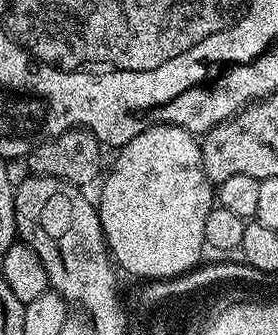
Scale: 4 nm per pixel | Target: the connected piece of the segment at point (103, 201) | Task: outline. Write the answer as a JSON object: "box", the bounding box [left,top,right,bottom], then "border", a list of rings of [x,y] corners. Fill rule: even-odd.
{"box":[96,124,216,282],"border":[[[152,124],[122,145],[115,156],[118,157],[114,165],[111,168],[109,165],[101,181],[102,193],[98,200],[96,196],[100,226],[106,235],[106,247],[115,265],[123,273],[126,271],[134,276],[143,276],[146,282],[170,280],[173,276],[182,276],[199,267],[206,242],[204,222],[208,222],[210,209],[215,207],[216,192],[206,178],[202,165],[202,146],[195,133],[171,124]]]}

